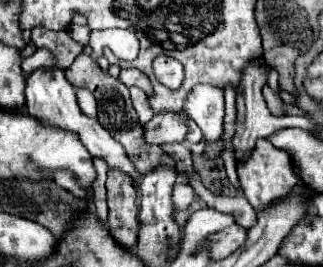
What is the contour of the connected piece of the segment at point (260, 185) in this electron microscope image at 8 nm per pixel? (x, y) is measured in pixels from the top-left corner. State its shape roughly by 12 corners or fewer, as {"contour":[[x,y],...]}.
{"contour":[[264,138],[238,166],[256,212],[300,184],[290,156]]}

